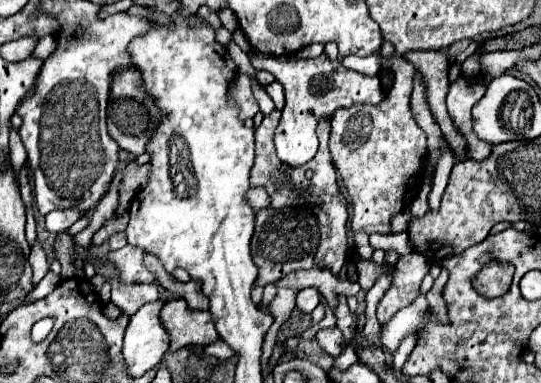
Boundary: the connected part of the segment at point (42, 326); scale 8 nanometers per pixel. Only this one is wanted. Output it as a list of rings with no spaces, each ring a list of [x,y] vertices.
[[[45,318],[34,324],[31,330],[31,336],[34,342],[43,341],[50,333],[54,325],[53,319]]]

